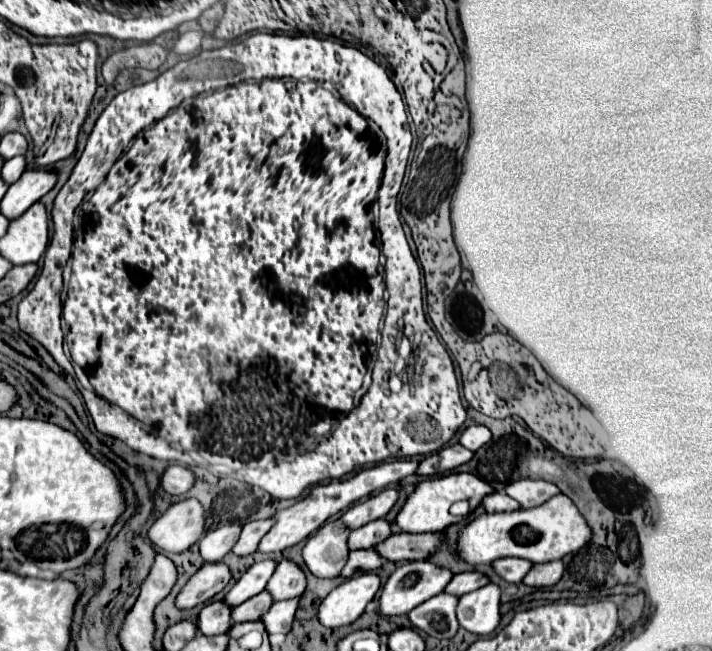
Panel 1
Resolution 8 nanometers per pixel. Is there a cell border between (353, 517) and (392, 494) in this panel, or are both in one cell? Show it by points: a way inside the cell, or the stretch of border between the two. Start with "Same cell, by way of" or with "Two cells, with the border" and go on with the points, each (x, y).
Same cell, by way of (361, 510)

